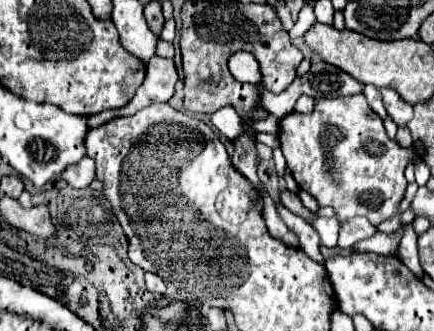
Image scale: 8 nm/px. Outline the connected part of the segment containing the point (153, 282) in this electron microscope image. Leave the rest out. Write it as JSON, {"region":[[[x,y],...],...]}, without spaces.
{"region":[[[146,272],[146,286],[148,286],[148,290],[150,292],[154,292],[154,294],[166,294],[166,284],[162,282],[162,278],[160,276],[156,276],[156,274],[152,274],[152,272]]]}

